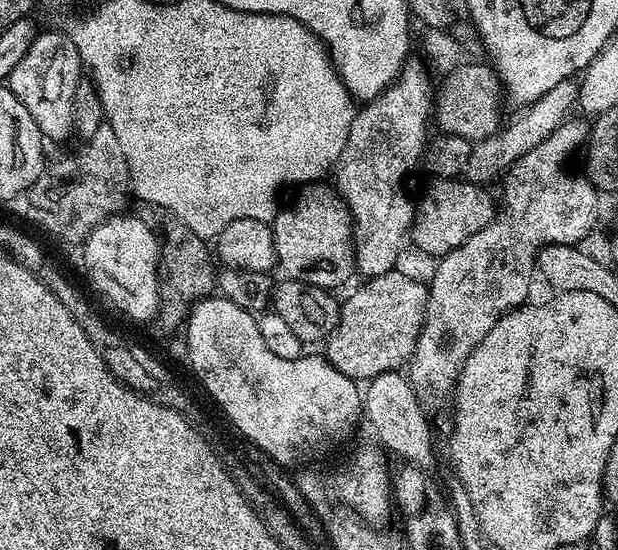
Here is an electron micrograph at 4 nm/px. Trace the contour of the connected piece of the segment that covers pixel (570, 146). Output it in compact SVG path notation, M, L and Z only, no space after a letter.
M570 118L559 125L547 141L543 141L531 153L519 157L515 165L506 169L503 176L505 184L501 187L501 195L505 198L505 208L498 210L494 219L475 237L467 237L459 249L451 249L451 253L440 256L437 272L433 280L428 280L429 304L425 320L419 333L419 341L415 345L415 353L407 364L407 378L415 397L419 401L426 416L433 417L436 411L450 406L453 392L457 389L457 379L461 376L467 357L495 329L507 312L524 304L529 295L529 287L525 278L534 274L535 260L538 250L547 245L581 245L584 239L597 227L597 218L601 215L601 199L593 182L584 174L573 172L573 154L584 148L590 124L584 118Z

